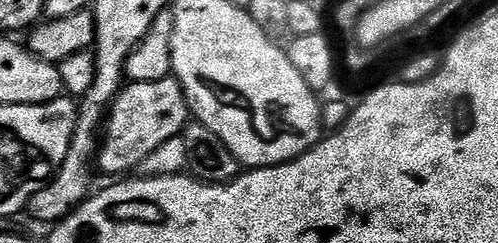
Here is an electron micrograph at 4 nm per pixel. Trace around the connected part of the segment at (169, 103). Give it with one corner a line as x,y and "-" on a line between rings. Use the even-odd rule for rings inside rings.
169,77
158,81
135,81
129,82
121,87
110,106
107,108
106,118
102,126
102,138
99,140
99,150
95,154
94,163
104,175
116,175
121,173
132,173
137,169
143,168
146,157
150,157
150,153
154,153
154,149
158,149
158,145
162,145
166,141
177,138
183,132
184,128
190,122
190,112
188,103
184,99
184,90
180,87
179,81
174,77

